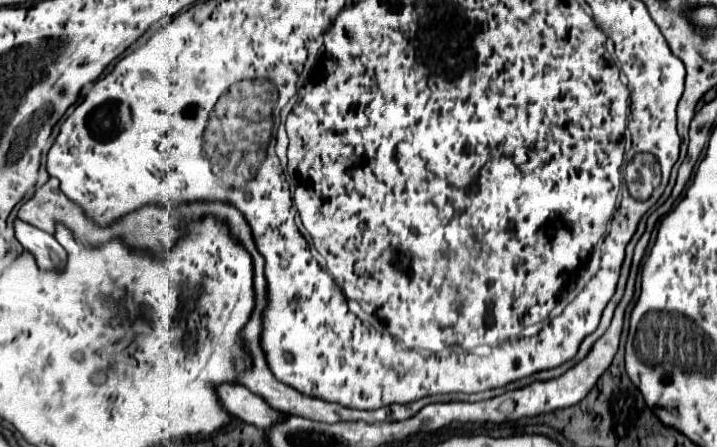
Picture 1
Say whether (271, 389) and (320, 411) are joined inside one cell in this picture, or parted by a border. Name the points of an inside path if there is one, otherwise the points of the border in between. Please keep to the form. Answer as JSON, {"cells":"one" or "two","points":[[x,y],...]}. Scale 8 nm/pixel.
{"cells":"one","points":[[295,399]]}

